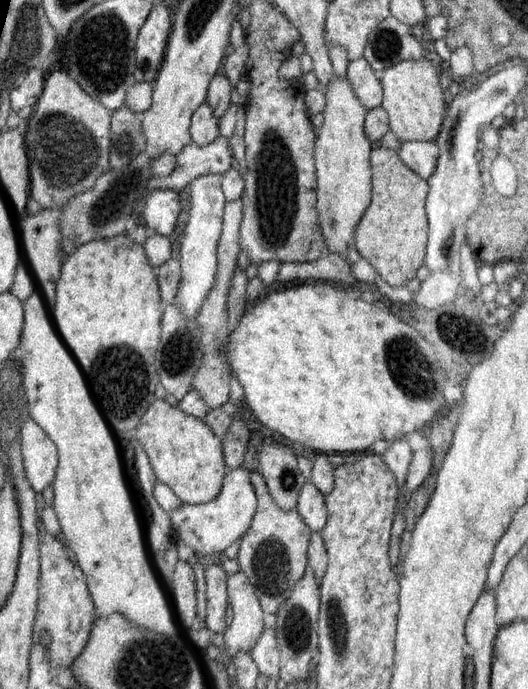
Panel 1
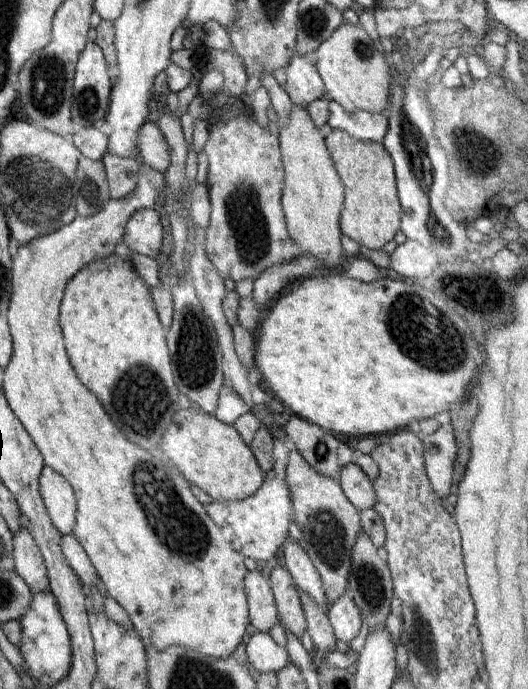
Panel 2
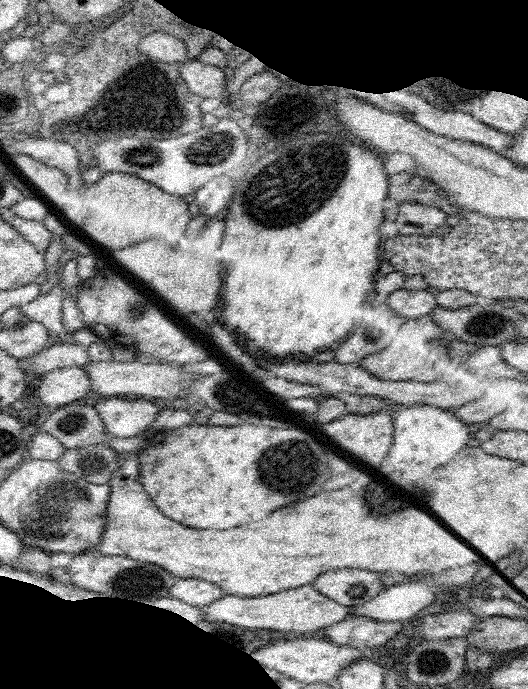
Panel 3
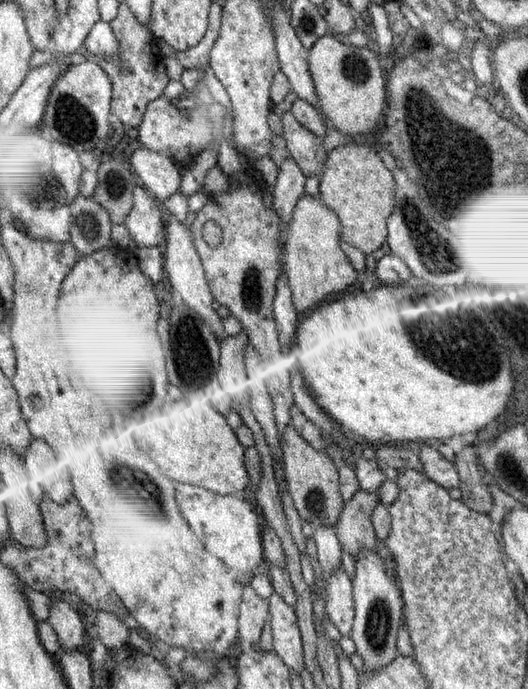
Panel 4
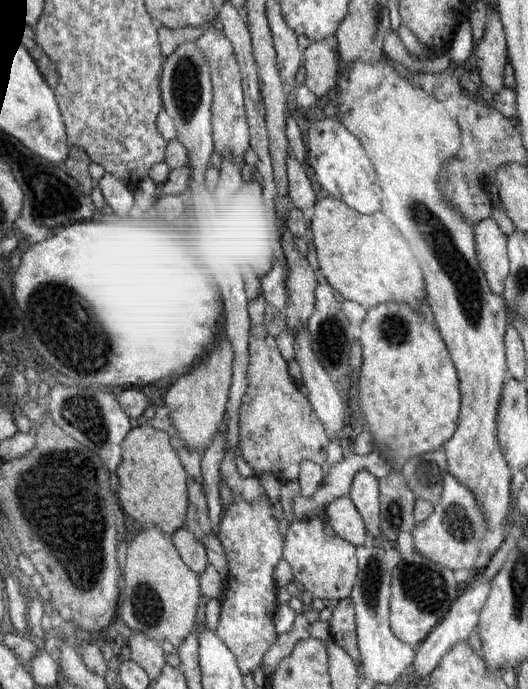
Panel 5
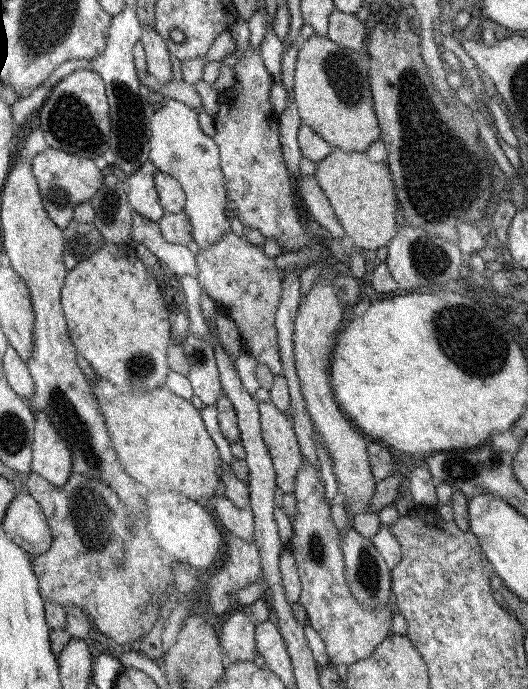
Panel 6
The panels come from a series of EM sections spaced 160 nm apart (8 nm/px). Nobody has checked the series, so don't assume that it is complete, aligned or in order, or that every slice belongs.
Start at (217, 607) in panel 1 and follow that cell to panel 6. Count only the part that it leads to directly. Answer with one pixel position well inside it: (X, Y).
(270, 644)

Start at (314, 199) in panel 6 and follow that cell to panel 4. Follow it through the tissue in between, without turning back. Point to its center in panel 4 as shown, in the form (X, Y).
(306, 150)

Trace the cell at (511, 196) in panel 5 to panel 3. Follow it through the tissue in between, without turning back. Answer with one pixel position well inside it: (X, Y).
(355, 631)

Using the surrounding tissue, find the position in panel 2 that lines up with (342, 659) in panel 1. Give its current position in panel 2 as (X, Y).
(425, 623)

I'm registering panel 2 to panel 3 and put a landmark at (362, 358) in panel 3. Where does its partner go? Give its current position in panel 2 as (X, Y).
(297, 441)

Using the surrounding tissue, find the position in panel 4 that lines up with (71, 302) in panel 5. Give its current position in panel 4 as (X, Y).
(464, 363)

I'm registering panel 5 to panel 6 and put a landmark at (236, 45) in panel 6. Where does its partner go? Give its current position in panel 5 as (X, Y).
(259, 645)

